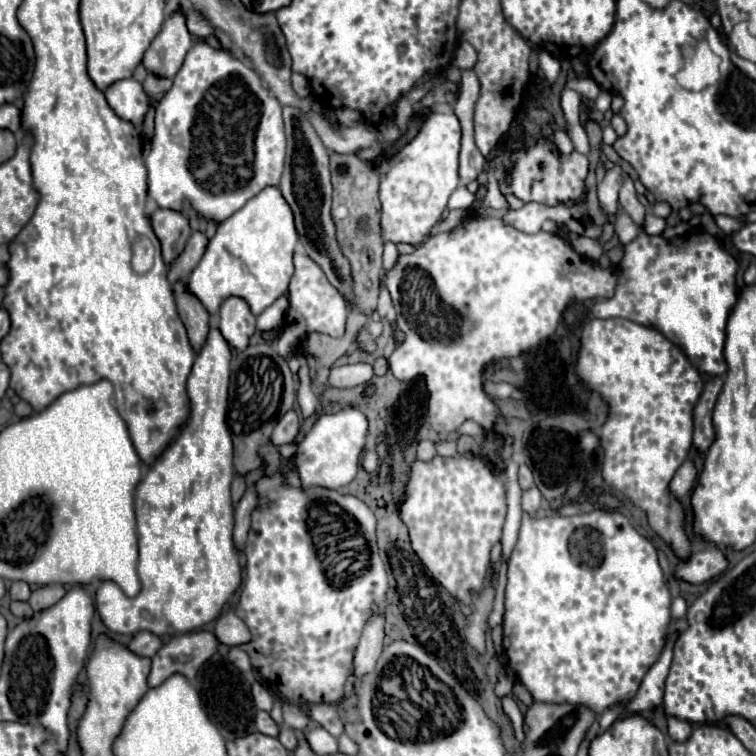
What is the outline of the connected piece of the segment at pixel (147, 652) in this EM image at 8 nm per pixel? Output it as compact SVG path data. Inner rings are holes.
M144 632L144 634L136 634L128 644L128 650L132 650L136 656L148 656L152 658L152 654L158 650L160 646L160 638L156 638L154 634L150 632Z

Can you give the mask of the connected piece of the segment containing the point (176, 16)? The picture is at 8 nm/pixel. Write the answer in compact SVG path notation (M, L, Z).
M174 12L164 20L162 30L146 50L142 64L148 74L154 74L158 78L174 78L184 64L184 58L192 44L194 42L186 28L184 16L180 12Z

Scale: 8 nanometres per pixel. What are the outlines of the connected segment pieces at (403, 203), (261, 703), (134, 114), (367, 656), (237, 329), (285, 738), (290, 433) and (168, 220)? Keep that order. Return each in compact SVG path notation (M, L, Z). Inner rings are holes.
M430 114L418 136L396 156L380 164L380 202L382 202L382 238L392 242L420 244L430 228L440 220L450 194L460 184L458 176L460 124L454 114Z
M260 682L252 684L252 698L254 698L254 704L256 704L258 710L270 712L270 708L272 708L272 696L270 696L270 692Z
M118 80L106 90L106 100L110 108L126 122L132 122L136 128L142 128L144 116L150 110L150 98L144 86L134 80Z
M374 614L370 618L370 622L366 624L362 638L360 638L360 644L356 648L356 656L354 656L356 680L376 668L376 660L380 658L382 648L384 648L382 642L384 642L384 618Z
M232 296L224 300L218 316L218 330L230 348L236 348L238 352L246 350L248 340L256 332L256 316L250 312L248 304L242 298Z
M286 724L280 726L280 734L278 734L278 738L280 738L280 742L282 742L288 750L294 750L294 748L296 748L296 736L294 736L294 730L288 728Z
M290 410L288 414L284 414L282 418L280 418L280 422L276 424L276 428L274 428L274 432L272 432L272 444L274 446L284 446L284 444L290 444L290 442L294 442L294 438L296 438L296 434L298 434L298 430L300 430L300 420L298 420L298 416L296 416L296 412L294 410Z
M156 208L150 214L150 222L152 222L154 234L158 236L160 246L162 246L162 258L168 264L184 250L184 244L192 234L190 226L188 226L188 218L174 210ZM176 242L178 242L178 252L176 252Z

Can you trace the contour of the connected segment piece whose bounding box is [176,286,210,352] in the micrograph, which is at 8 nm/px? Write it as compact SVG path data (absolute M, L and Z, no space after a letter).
M184 286L176 288L176 304L178 304L178 314L186 326L188 340L192 348L200 352L210 332L210 314L192 294L186 292Z

